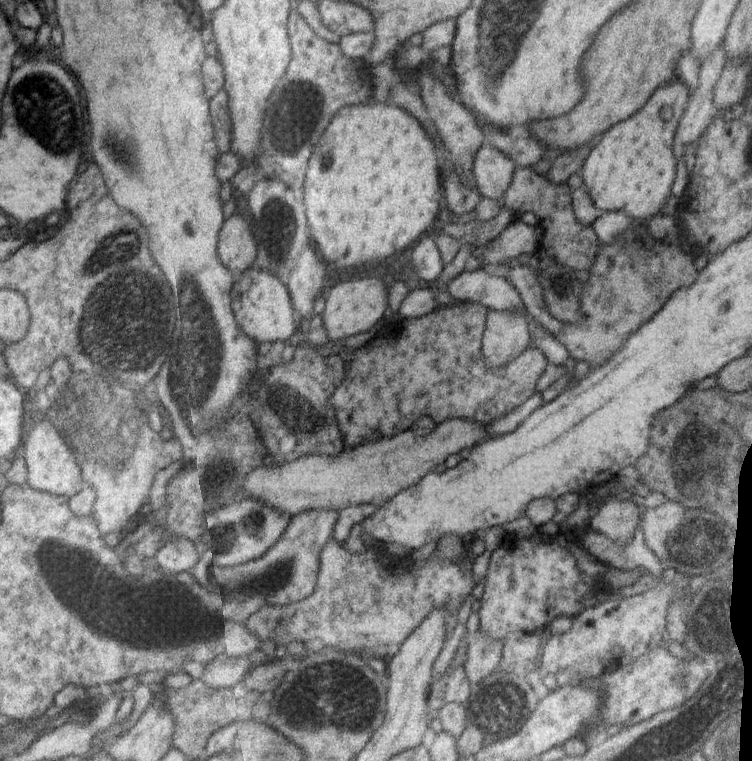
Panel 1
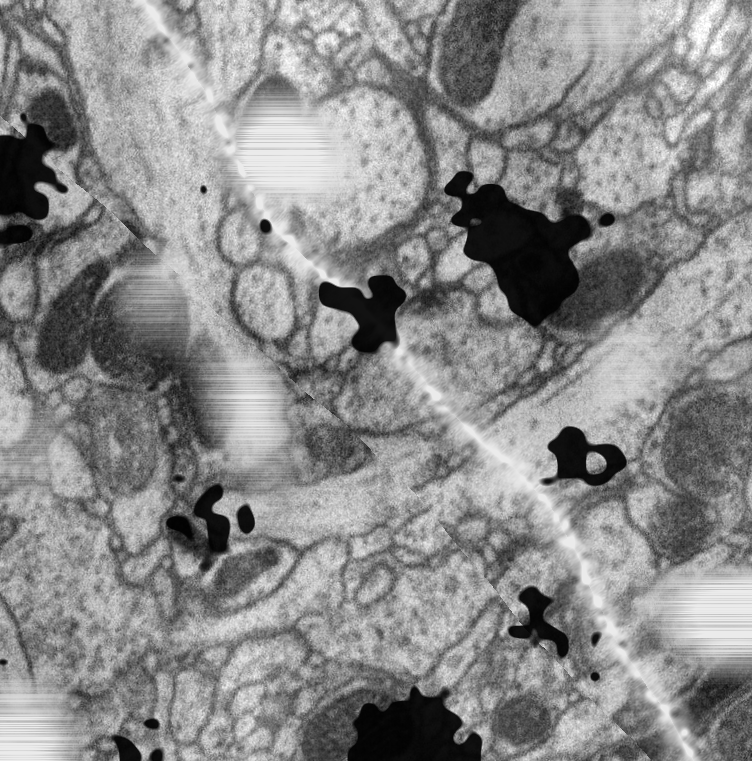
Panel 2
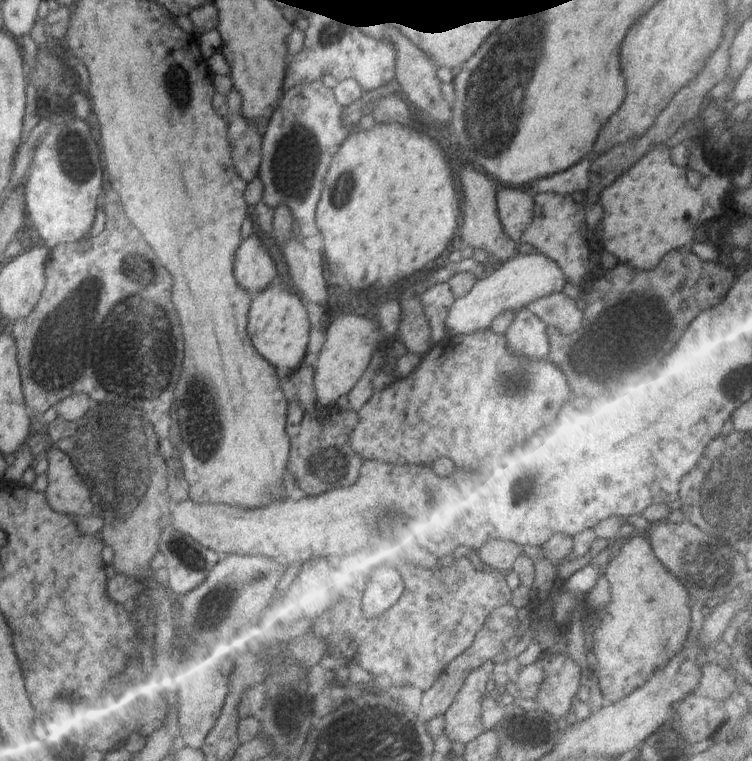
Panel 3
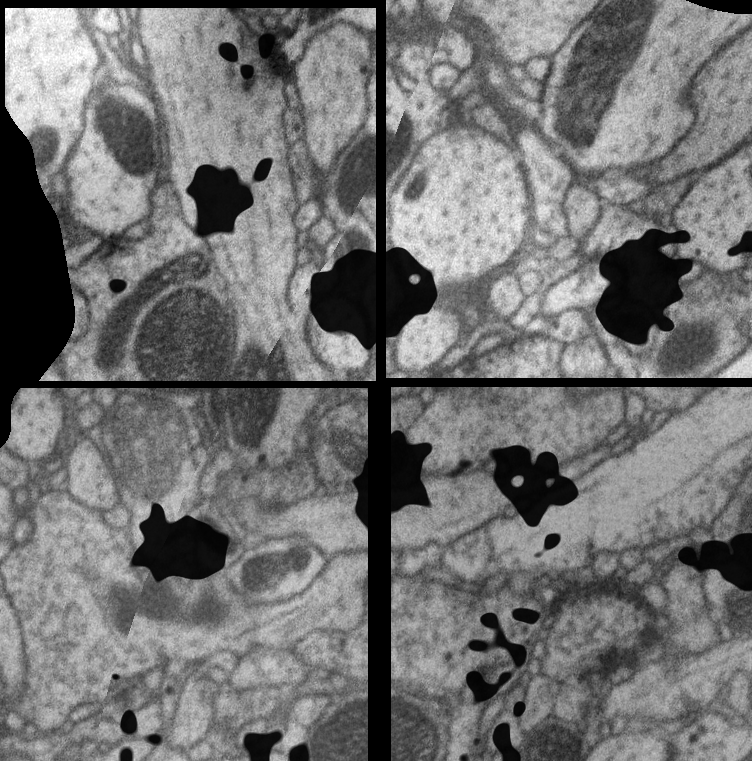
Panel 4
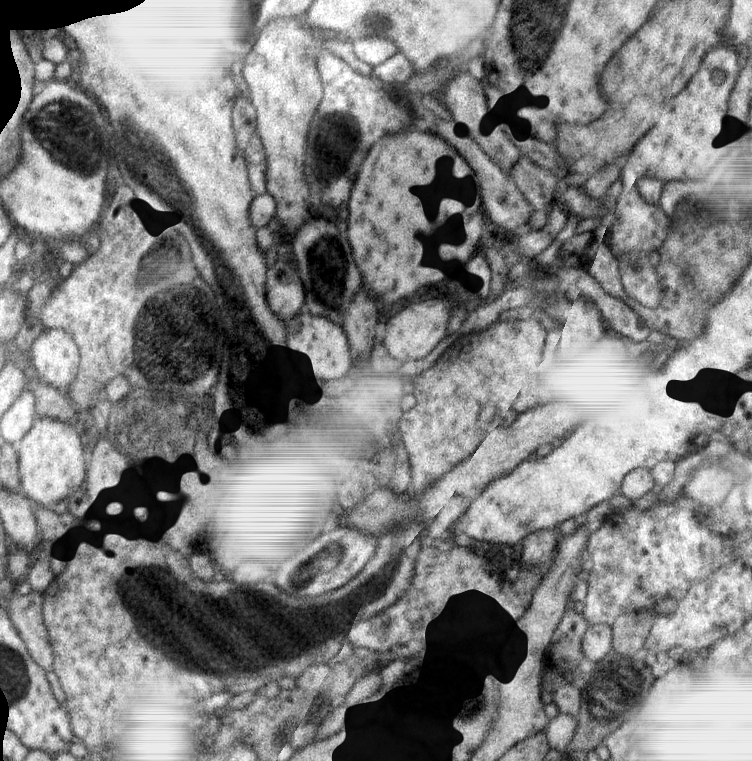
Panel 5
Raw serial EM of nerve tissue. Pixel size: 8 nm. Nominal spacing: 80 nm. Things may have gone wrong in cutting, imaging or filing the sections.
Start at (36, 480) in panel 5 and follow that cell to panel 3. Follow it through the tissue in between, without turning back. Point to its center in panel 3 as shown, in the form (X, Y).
(0, 422)

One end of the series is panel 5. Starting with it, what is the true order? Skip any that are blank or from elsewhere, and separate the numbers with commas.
5, 1, 4, 2, 3

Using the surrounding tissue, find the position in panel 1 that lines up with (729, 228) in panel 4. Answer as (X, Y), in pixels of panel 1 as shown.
(640, 179)

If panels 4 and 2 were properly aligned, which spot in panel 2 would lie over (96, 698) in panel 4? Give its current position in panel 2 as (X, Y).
(97, 688)

